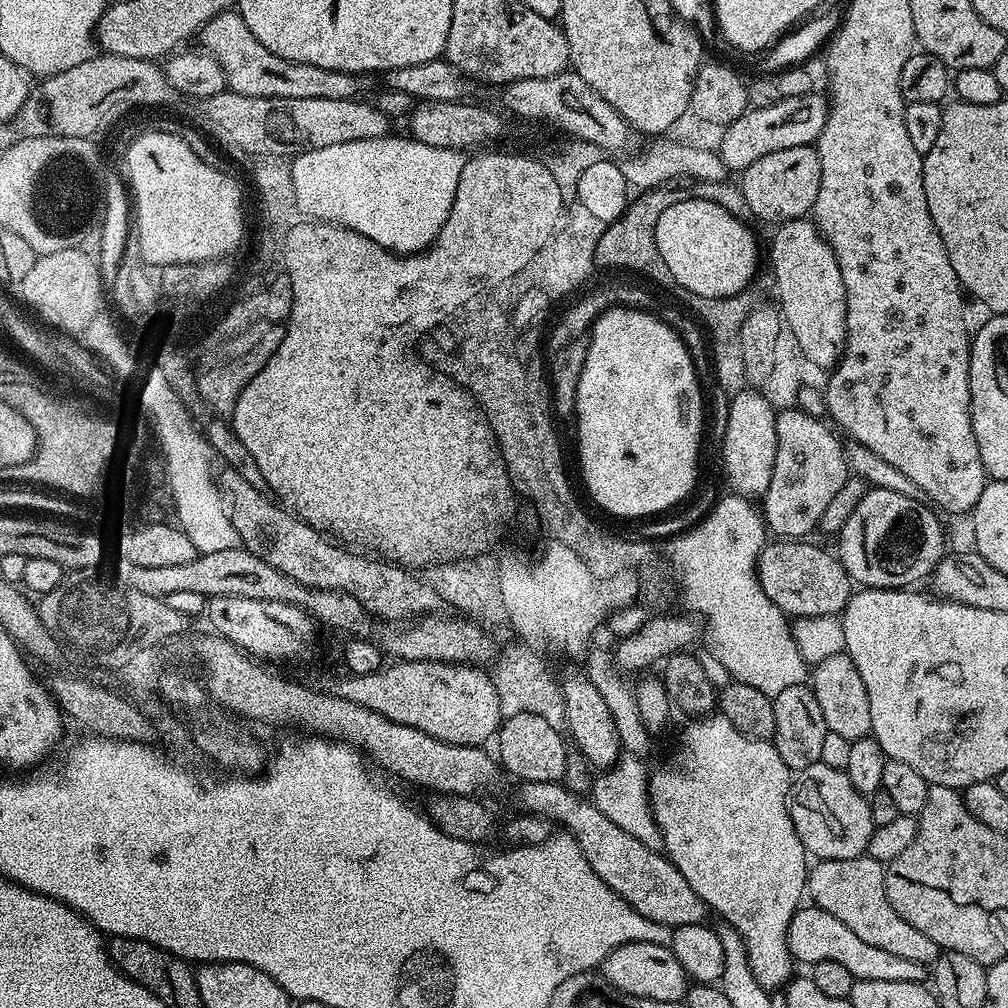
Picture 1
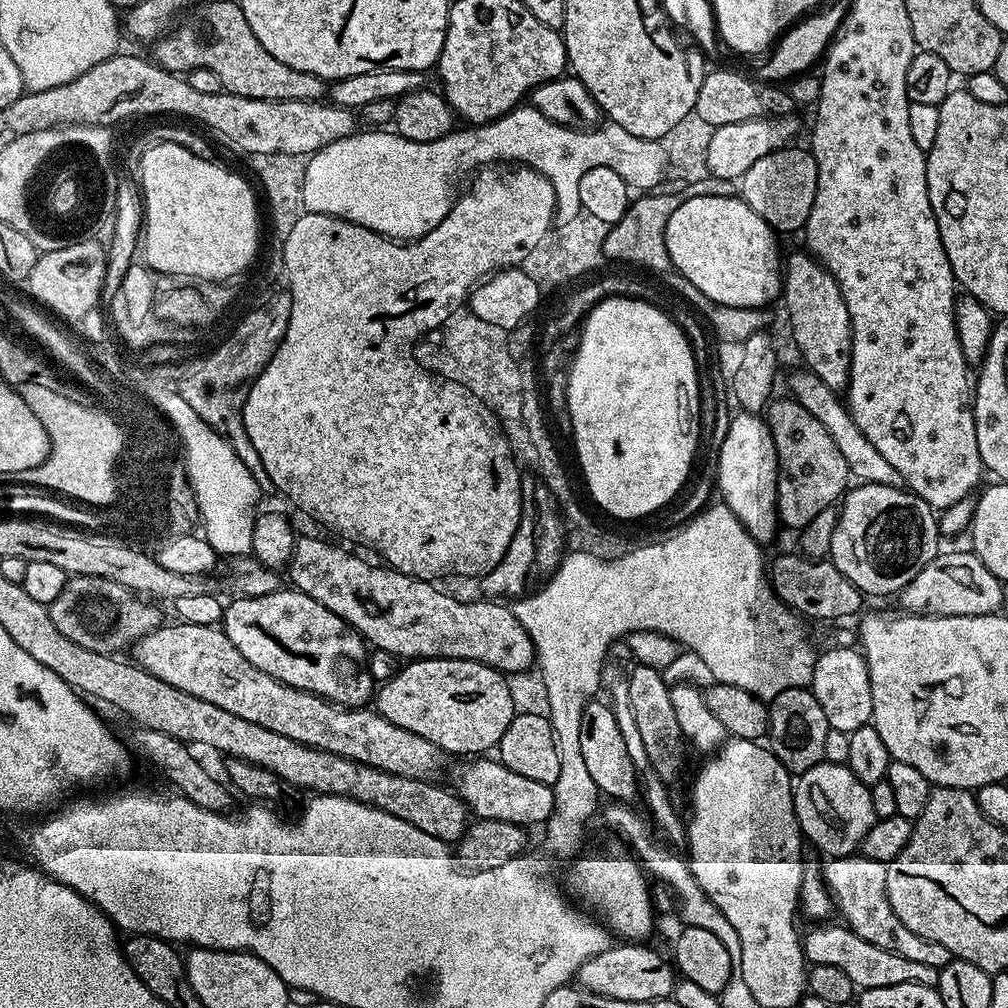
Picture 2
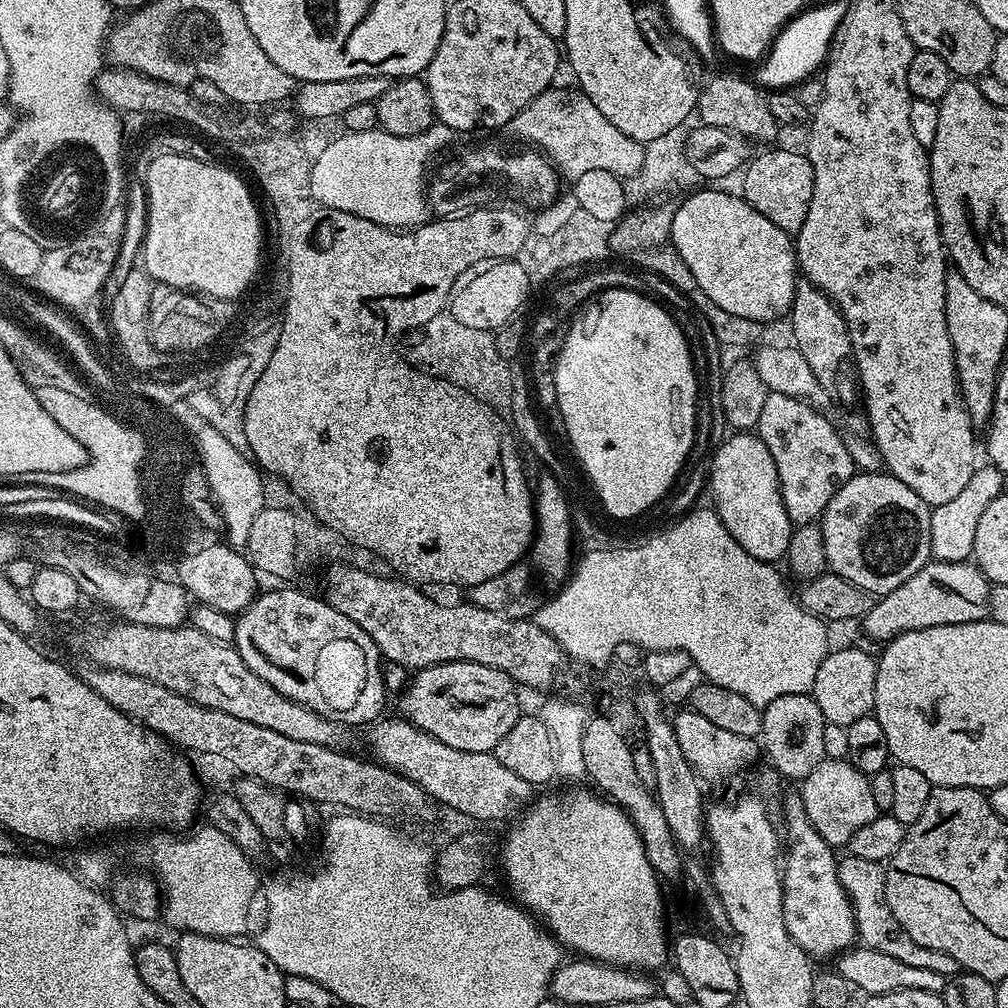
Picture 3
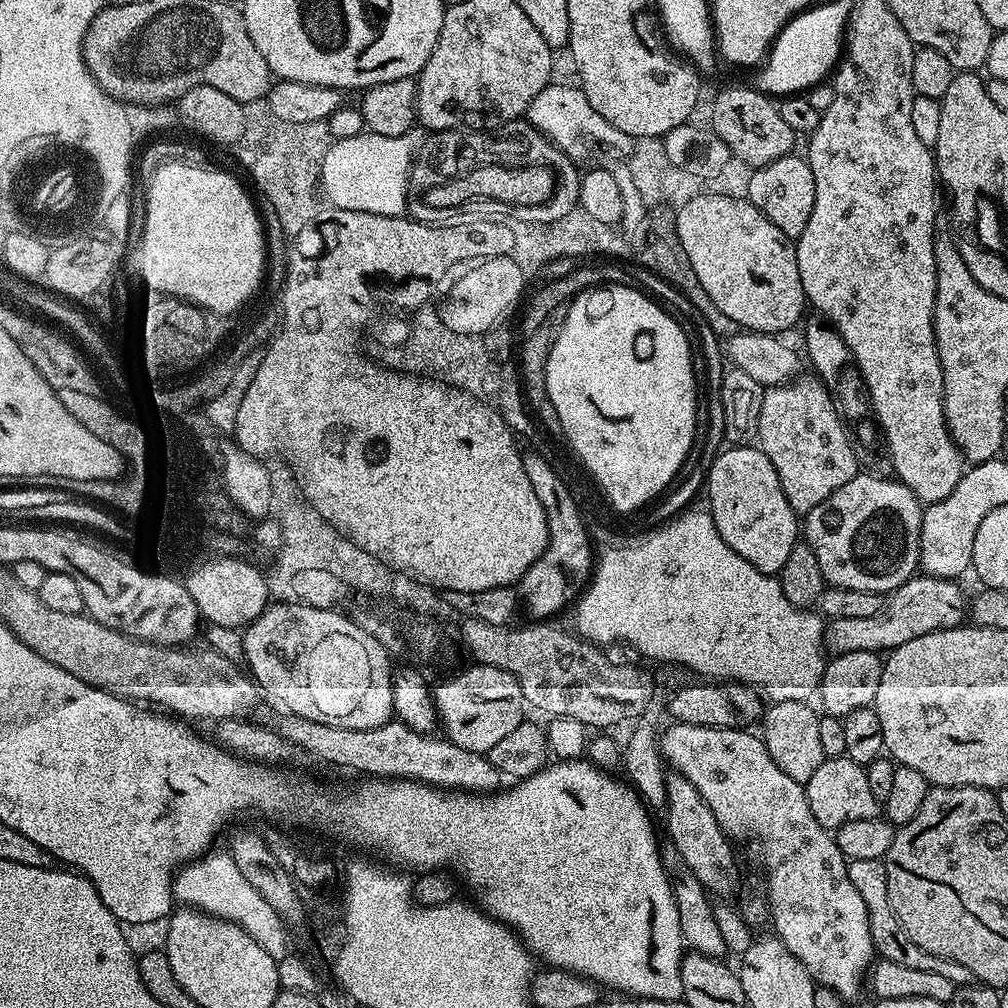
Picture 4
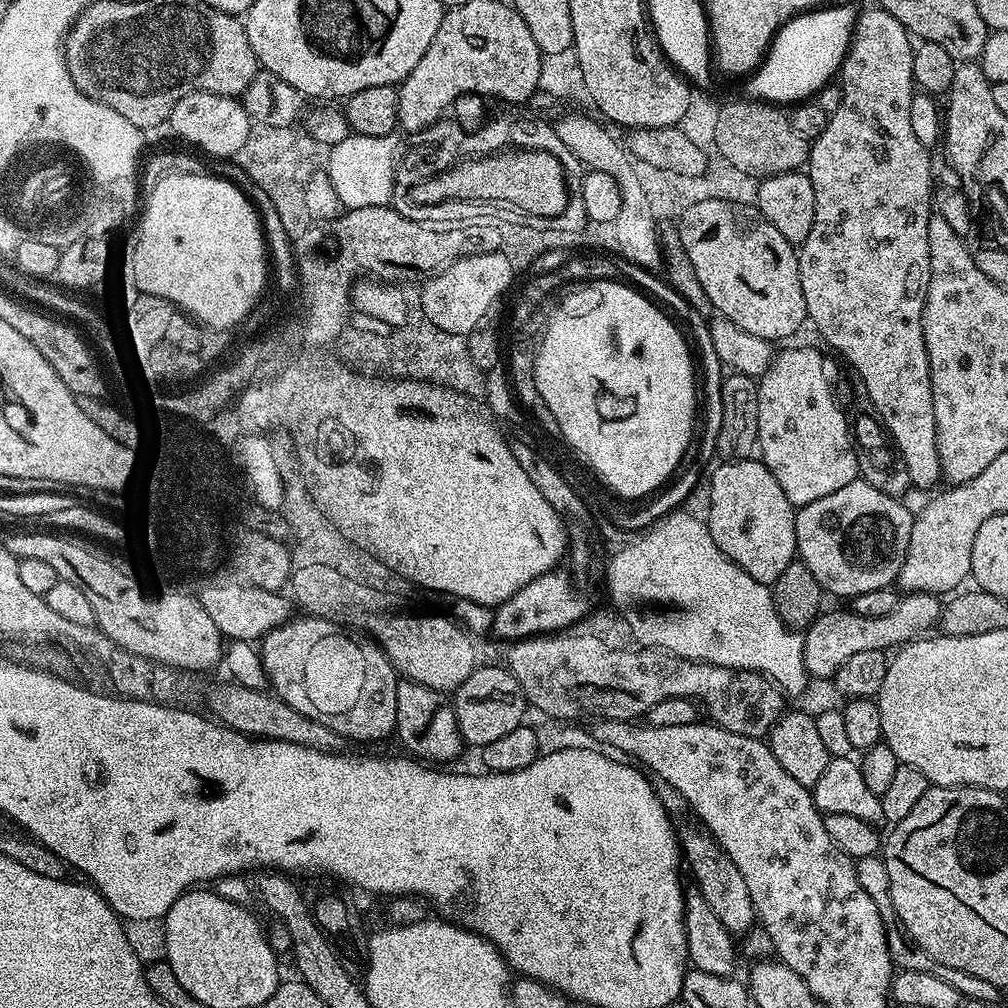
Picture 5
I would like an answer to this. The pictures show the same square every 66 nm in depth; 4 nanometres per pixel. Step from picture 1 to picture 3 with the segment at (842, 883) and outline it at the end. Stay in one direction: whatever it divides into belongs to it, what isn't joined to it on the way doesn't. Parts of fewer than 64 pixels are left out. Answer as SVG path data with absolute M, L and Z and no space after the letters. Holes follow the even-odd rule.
M845 859L843 875L859 908L860 934L863 943L869 944L867 947L871 951L886 954L886 958L911 966L914 970L934 970L934 974L947 976L952 982L965 975L964 967L954 962L954 958L946 958L942 954L922 950L922 946L918 946L918 942L914 942L910 934L902 930L902 922L894 918L894 910L888 901L888 869L881 861Z

